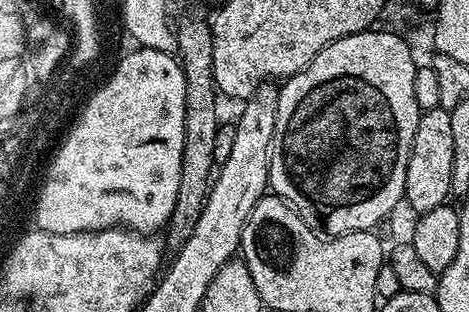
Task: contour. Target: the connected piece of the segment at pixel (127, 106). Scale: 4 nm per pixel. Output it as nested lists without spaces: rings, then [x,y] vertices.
[[[137,46],[133,52],[119,65],[112,83],[89,105],[84,119],[57,156],[41,198],[40,218],[45,228],[75,234],[124,226],[134,232],[153,234],[156,228],[161,230],[168,225],[179,194],[183,162],[185,79],[176,55],[163,53],[157,46]]]

